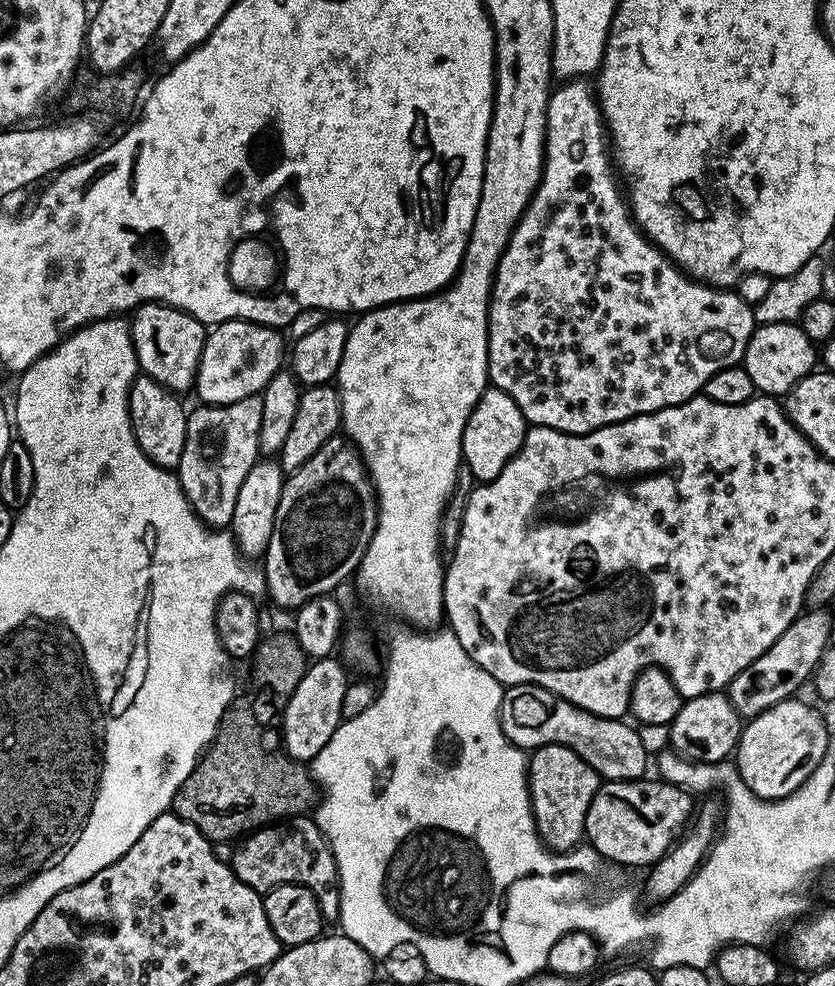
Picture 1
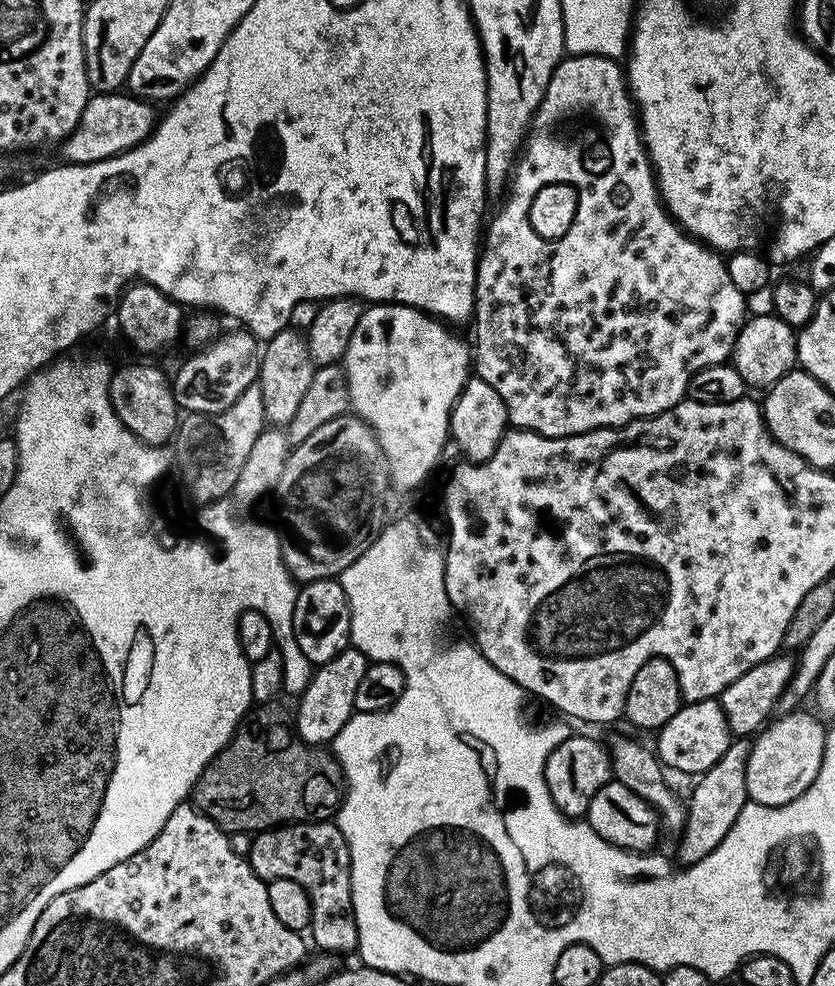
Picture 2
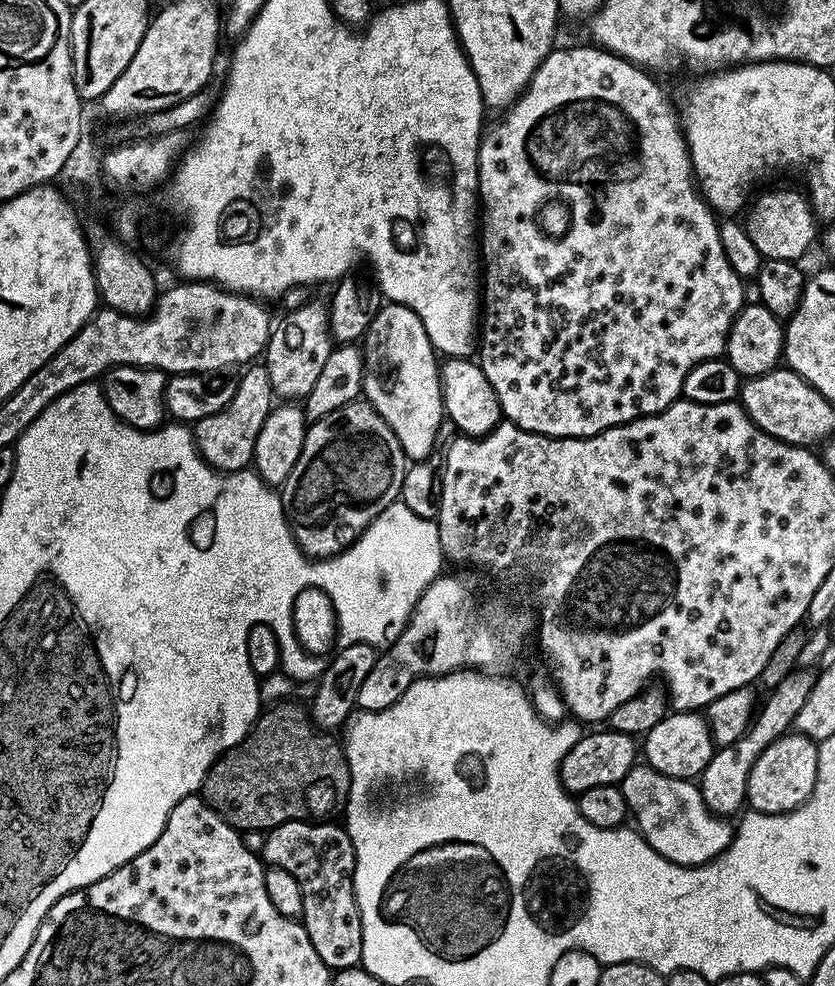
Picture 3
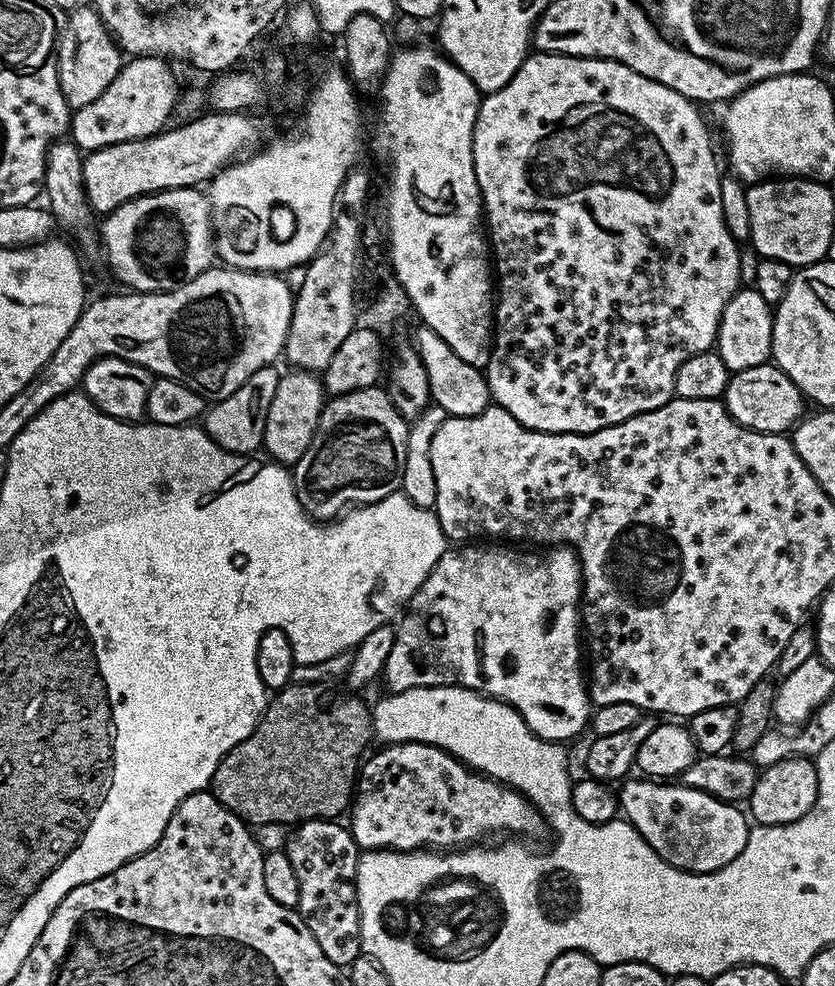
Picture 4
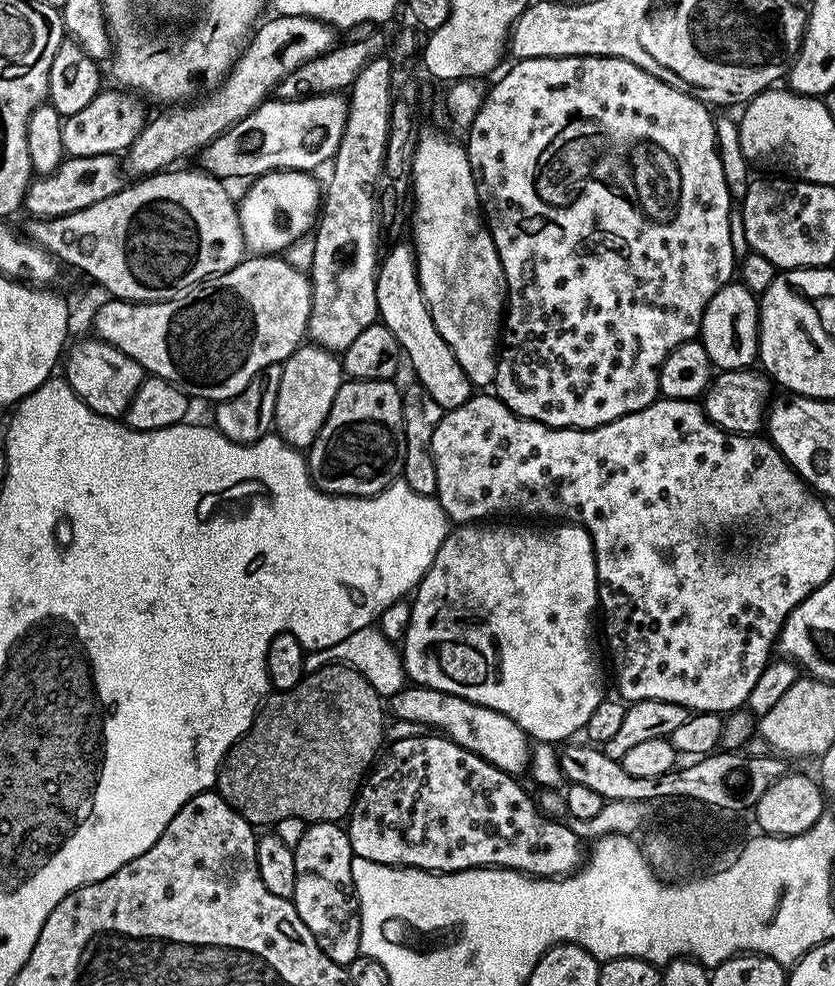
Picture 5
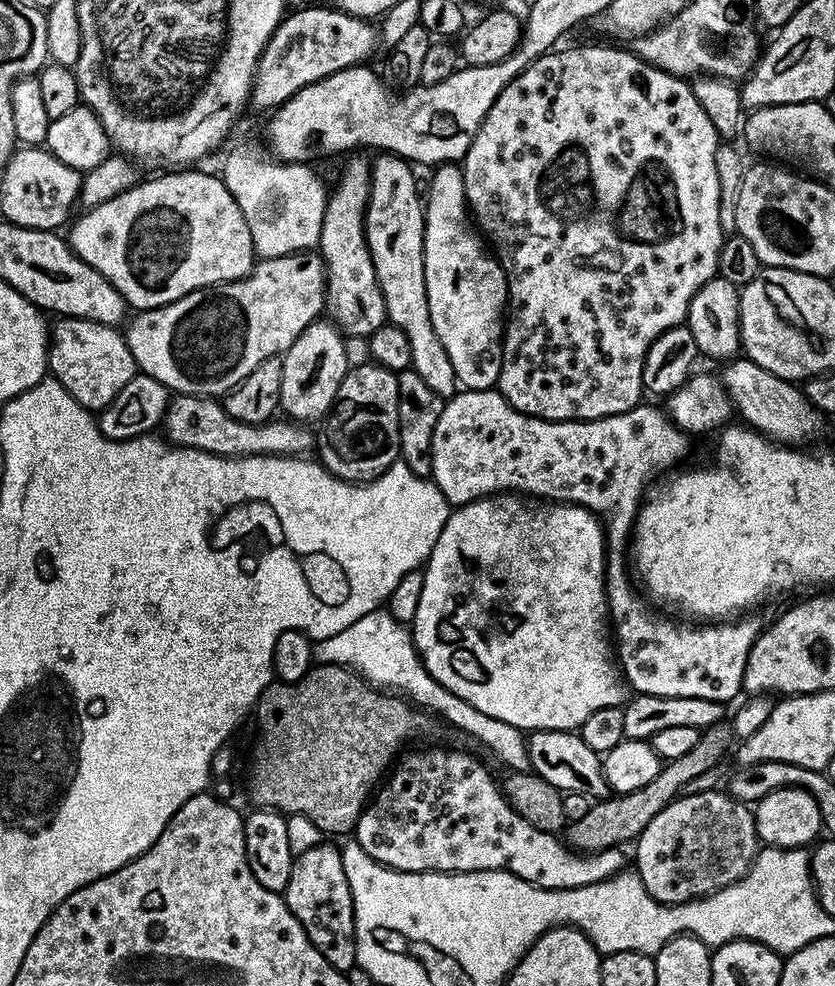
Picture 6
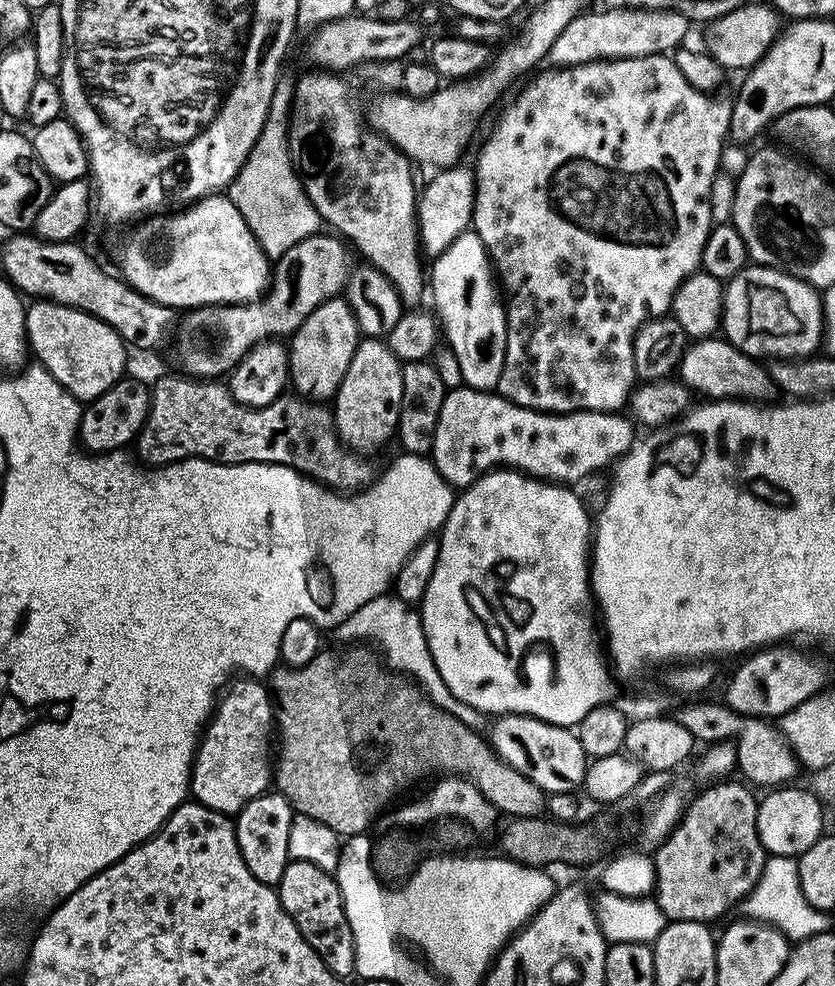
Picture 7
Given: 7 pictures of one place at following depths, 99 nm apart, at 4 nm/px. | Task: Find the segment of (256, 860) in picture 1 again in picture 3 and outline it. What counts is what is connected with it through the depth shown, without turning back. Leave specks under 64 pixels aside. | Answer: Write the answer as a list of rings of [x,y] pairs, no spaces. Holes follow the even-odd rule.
[[[287,820],[282,822],[282,826],[269,828],[265,835],[262,860],[268,868],[281,868],[286,870],[286,874],[294,874],[300,883],[304,899],[302,923],[310,934],[310,942],[314,942],[314,950],[318,950],[318,958],[322,958],[322,962],[326,962],[326,966],[333,970],[355,968],[362,958],[362,918],[352,881],[355,870],[354,846],[344,826],[328,823],[332,822]]]

